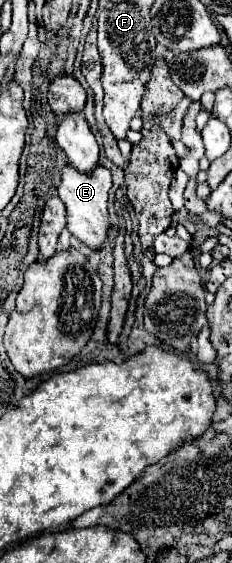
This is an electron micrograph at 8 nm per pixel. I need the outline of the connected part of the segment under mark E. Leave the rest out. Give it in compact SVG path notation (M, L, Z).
M63 166L61 184L57 196L67 208L67 230L85 242L89 248L101 248L109 232L109 214L107 214L107 194L111 188L111 172L105 166L95 166L91 172L79 172L73 166Z

